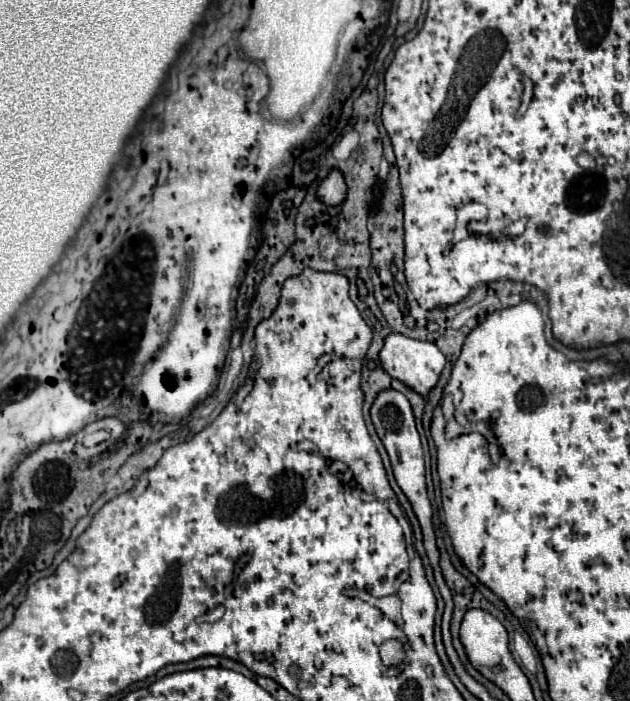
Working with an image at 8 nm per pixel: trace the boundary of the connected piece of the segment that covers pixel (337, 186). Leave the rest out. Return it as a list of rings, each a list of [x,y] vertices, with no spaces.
[[[332,170],[318,188],[318,196],[326,204],[340,204],[346,196],[346,182],[338,170]]]

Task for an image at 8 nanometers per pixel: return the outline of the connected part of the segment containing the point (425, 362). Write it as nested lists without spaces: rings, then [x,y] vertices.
[[[388,334],[384,338],[384,346],[380,350],[380,362],[382,362],[382,368],[394,376],[396,380],[404,382],[406,386],[410,386],[412,390],[416,390],[418,394],[426,394],[430,388],[436,386],[438,378],[440,378],[440,372],[446,364],[446,358],[444,354],[438,350],[436,344],[432,342],[420,342],[420,340],[412,340],[404,334]]]

